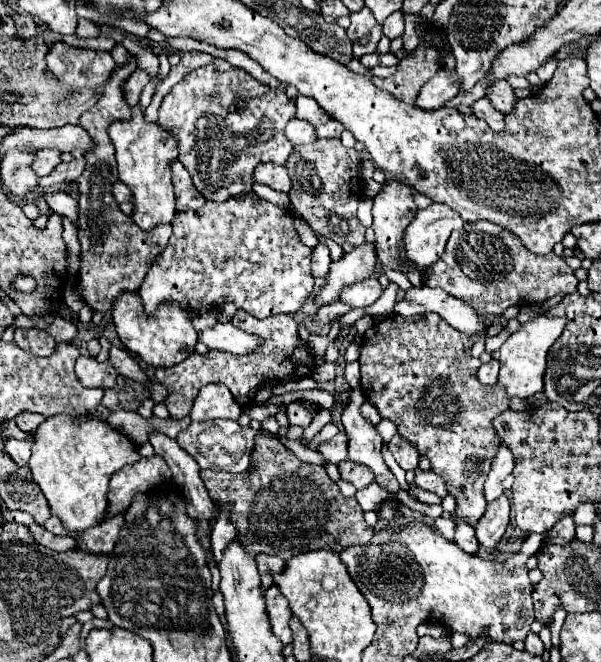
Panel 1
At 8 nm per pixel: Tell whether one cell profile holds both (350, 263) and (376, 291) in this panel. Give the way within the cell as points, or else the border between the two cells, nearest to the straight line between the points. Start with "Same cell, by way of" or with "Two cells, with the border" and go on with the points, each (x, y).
Two cells, with the border (338, 300), (339, 294), (341, 294), (342, 287), (349, 286), (349, 284), (352, 283), (362, 282), (364, 279), (369, 279), (372, 276)

